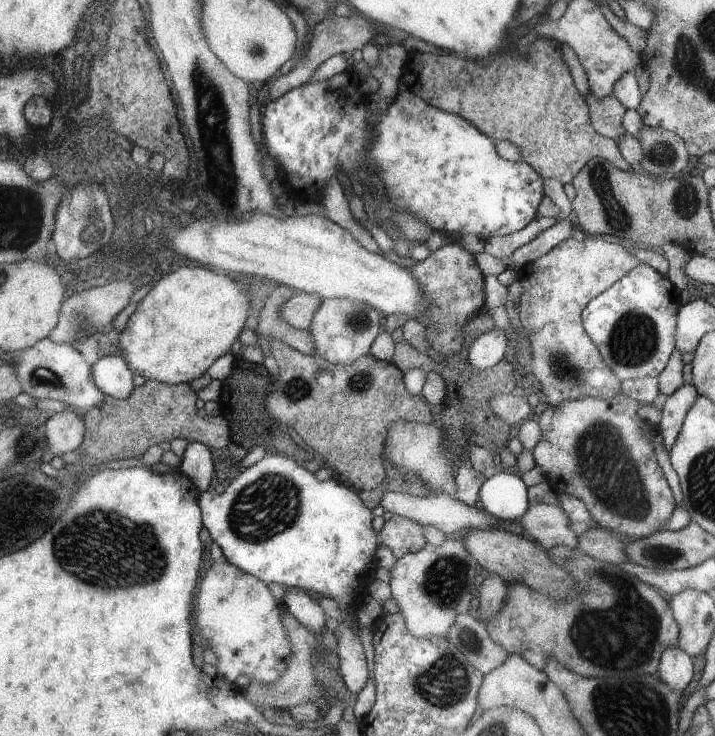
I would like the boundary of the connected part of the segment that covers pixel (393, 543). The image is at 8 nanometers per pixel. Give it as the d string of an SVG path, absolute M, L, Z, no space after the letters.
M394 515L387 520L379 532L382 544L402 558L405 554L418 552L427 543L422 525L415 520Z

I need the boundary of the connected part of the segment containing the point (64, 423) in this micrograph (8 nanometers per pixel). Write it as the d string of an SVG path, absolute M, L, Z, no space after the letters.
M71 409L53 414L44 426L49 448L56 456L77 450L85 437L85 422L82 415Z

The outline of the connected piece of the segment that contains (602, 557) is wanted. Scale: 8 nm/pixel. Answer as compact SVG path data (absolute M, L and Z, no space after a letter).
M598 527L581 534L576 547L582 554L590 555L599 561L606 561L614 565L628 562L624 552L625 542L619 536Z

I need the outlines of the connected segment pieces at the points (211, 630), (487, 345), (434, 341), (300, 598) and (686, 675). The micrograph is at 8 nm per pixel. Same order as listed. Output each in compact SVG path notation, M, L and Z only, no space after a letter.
M210 562L206 567L204 580L201 580L199 596L196 603L196 628L198 635L204 640L204 645L212 648L218 656L215 665L218 678L227 678L234 683L238 676L246 674L251 682L256 679L261 683L273 683L283 675L291 655L291 641L288 630L282 626L280 611L276 608L276 600L268 590L268 583L244 572L228 562L220 564Z
M498 327L477 337L468 350L468 362L478 369L498 364L508 352L507 334Z
M454 243L431 252L410 270L431 305L423 317L417 318L425 326L426 342L431 353L453 358L459 354L464 344L462 327L486 306L485 275L480 270L475 255L466 251L462 245Z
M288 587L281 600L285 610L292 613L296 620L306 625L313 633L323 633L323 628L330 623L320 603L298 588Z
M667 648L663 652L659 670L659 678L668 684L672 690L682 693L690 684L692 676L692 657L679 648Z

